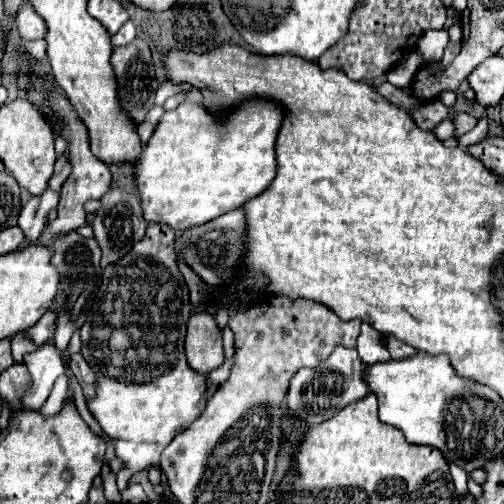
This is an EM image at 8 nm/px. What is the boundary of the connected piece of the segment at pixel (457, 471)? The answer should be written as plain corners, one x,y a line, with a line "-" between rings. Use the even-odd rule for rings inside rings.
450,464
450,474
452,474
458,496
464,496
468,492
468,472
456,464

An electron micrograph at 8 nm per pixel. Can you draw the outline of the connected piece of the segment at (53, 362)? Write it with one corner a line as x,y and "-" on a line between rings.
44,342
34,352
24,356
24,366
32,376
32,386
24,394
24,408
40,410
56,378
64,374
64,362
62,362
60,350
54,344

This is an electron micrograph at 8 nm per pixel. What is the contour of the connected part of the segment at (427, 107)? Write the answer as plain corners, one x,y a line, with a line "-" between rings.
440,100
434,102
426,102
420,108
410,112
414,122
420,124
422,130
434,130
442,120
450,118
450,108
446,104
442,104

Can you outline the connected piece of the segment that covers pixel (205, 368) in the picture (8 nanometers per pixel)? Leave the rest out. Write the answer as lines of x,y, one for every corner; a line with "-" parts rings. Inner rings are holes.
196,312
188,320
186,334
186,358
188,364
200,372
210,374
214,368
222,366
222,330
208,312

